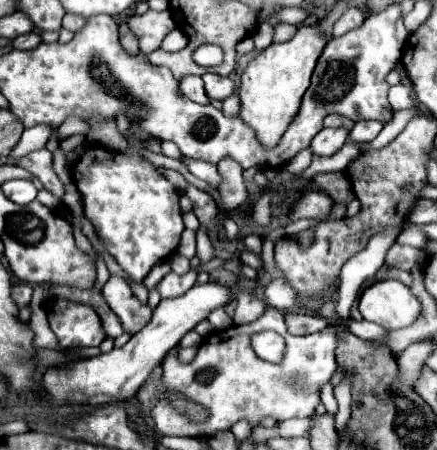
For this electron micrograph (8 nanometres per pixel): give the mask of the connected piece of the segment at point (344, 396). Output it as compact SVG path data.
M344 376L342 382L334 386L334 398L336 398L336 402L338 402L336 430L342 434L342 432L346 430L348 418L350 418L350 380L348 380L348 376Z

